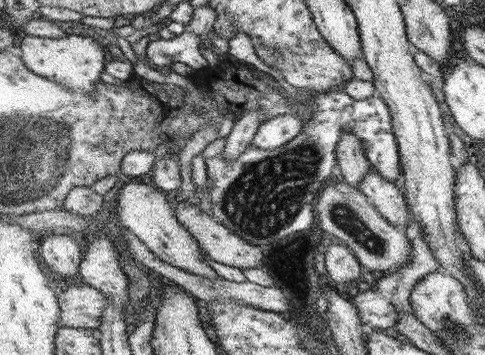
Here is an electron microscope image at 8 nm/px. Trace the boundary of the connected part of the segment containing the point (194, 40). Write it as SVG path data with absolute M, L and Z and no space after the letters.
M185 31L170 40L154 39L149 45L147 55L157 65L164 65L171 69L173 63L184 62L198 71L208 69L208 59L202 55L200 48L203 37L194 32Z

